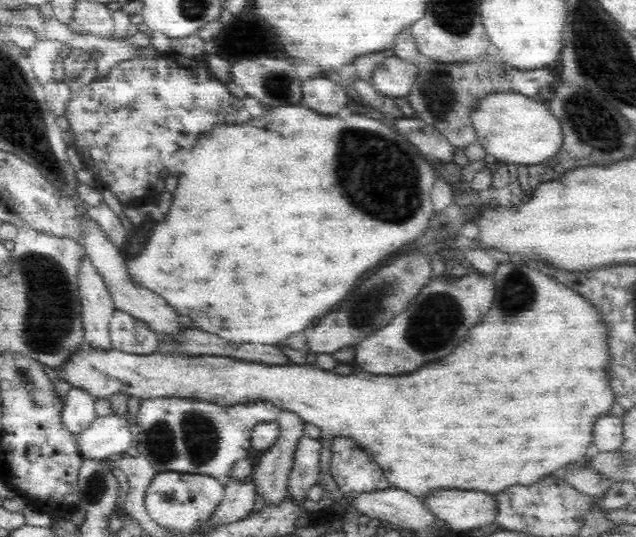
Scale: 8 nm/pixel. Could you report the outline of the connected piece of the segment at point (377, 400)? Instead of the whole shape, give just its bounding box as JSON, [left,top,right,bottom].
[49,263,618,494]

